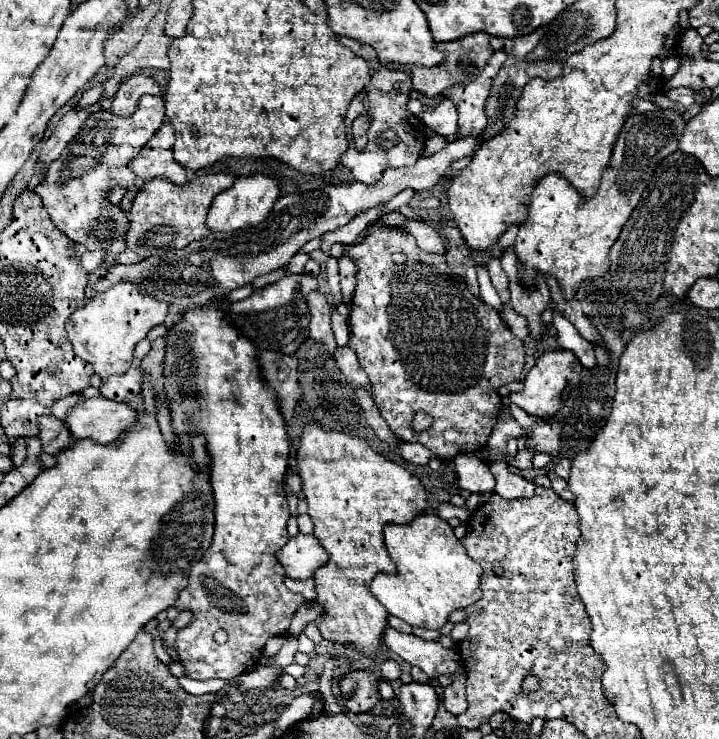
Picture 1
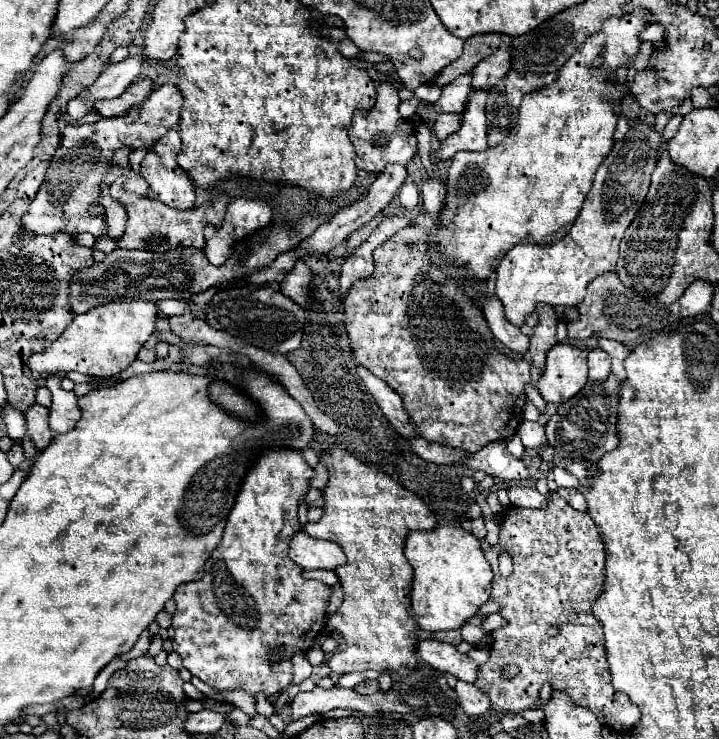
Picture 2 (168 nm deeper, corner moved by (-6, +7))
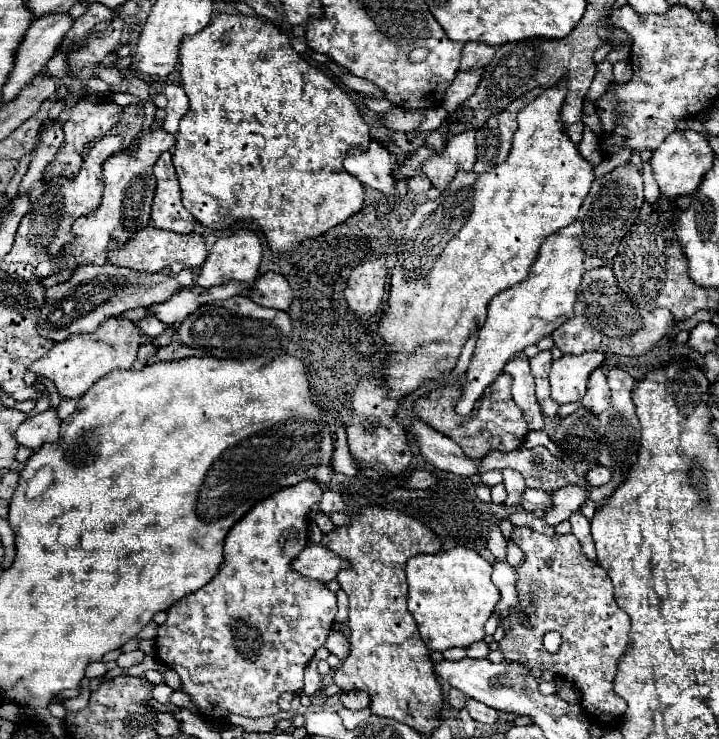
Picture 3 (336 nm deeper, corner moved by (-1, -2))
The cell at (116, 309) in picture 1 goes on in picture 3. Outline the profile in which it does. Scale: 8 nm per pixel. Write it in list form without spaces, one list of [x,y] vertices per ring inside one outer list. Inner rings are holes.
[[[110,317],[94,333],[74,335],[62,343],[56,343],[50,353],[46,353],[46,357],[30,365],[29,371],[50,379],[60,399],[78,399],[86,393],[86,389],[90,389],[90,385],[94,385],[112,369],[132,369],[140,341],[140,331],[134,327],[132,321]]]

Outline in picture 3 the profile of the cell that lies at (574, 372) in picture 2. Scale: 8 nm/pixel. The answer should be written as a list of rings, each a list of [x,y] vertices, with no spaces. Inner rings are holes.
[[[590,351],[582,355],[562,355],[558,361],[552,361],[550,367],[550,385],[552,397],[558,403],[580,401],[586,393],[588,377],[594,369],[602,367],[606,353]]]

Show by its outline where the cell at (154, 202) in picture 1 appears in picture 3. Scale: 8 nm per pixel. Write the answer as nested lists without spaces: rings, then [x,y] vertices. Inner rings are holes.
[[[148,225],[146,229],[138,231],[120,251],[118,249],[110,249],[106,261],[114,263],[118,267],[128,267],[134,271],[144,271],[144,273],[164,273],[170,275],[172,273],[172,263],[180,261],[186,263],[188,267],[200,267],[206,261],[206,241],[202,235],[178,235],[178,233],[170,233],[164,229],[156,229],[152,225]]]

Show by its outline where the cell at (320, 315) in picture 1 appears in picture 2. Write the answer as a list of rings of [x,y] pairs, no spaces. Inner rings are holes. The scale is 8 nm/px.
[[[299,262],[289,274],[287,278],[281,282],[281,292],[289,298],[293,298],[299,306],[307,306],[309,298],[309,290],[311,290],[311,280],[315,278],[315,274],[311,274],[311,268],[307,268],[307,264]]]

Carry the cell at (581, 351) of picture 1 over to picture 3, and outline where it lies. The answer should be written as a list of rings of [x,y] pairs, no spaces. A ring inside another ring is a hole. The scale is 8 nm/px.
[[[596,369],[590,375],[588,391],[582,399],[582,405],[594,415],[600,415],[610,405],[610,389],[608,389],[608,383],[606,383],[604,369]]]

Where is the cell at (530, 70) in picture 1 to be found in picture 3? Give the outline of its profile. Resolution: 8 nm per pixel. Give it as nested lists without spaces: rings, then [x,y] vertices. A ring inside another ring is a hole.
[[[536,87],[530,93],[522,95],[506,111],[488,119],[488,123],[476,133],[476,145],[478,145],[478,159],[474,165],[476,173],[486,173],[494,165],[500,165],[502,161],[506,161],[510,153],[512,137],[518,129],[518,121],[516,121],[518,111],[524,109],[530,101],[534,101],[542,91],[544,91],[542,87]]]

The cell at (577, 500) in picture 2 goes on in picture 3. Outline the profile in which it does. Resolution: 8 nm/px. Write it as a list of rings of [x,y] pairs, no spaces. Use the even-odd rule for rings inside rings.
[[[580,511],[572,513],[568,521],[572,523],[572,533],[578,537],[586,559],[596,563],[596,549],[594,549],[594,541],[592,541],[592,535],[590,535],[590,521]]]

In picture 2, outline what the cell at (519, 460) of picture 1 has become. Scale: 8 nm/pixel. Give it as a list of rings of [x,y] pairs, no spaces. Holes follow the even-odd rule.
[[[609,374],[603,382],[589,380],[577,396],[563,402],[557,408],[557,416],[547,422],[547,440],[561,458],[571,458],[575,462],[597,462],[605,452],[615,450],[617,438],[617,404],[619,404],[619,384],[615,384],[615,374]]]

